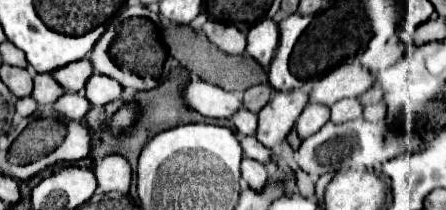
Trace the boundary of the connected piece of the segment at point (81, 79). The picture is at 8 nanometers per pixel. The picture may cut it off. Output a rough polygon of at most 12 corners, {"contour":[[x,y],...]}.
{"contour":[[89,59],[53,71],[53,77],[67,91],[85,89],[93,75]]}

